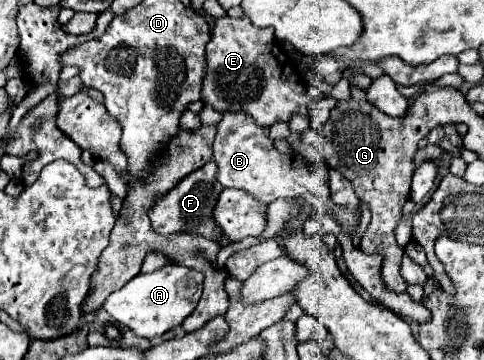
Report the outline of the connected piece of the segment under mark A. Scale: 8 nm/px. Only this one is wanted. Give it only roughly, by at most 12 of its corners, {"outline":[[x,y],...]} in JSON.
{"outline":[[180,265],[140,273],[104,301],[138,337],[178,327],[202,295]]}

